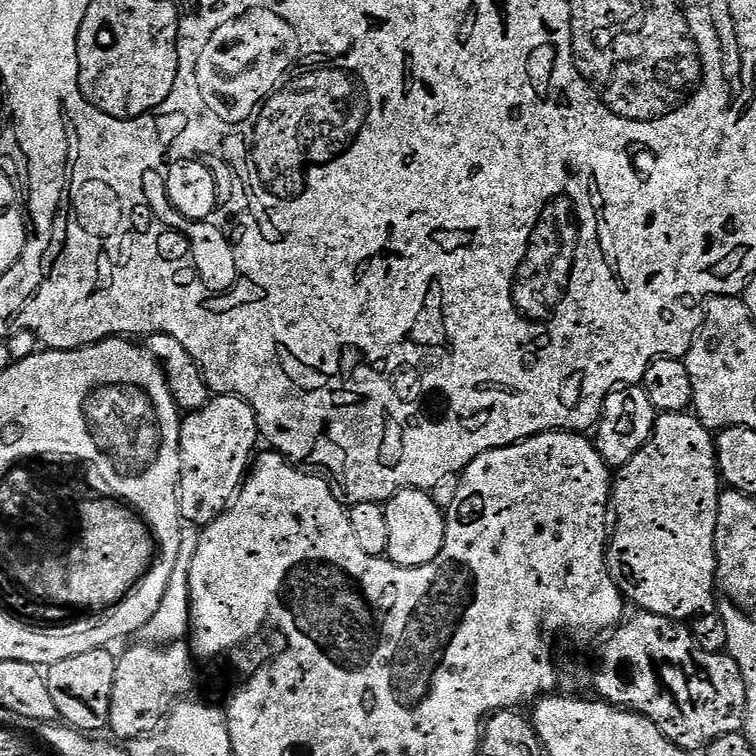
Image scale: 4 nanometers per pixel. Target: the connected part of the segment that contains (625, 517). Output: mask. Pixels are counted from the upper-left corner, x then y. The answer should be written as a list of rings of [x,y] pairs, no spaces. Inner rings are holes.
[[[688,412],[657,415],[652,436],[638,454],[634,454],[634,458],[630,458],[630,462],[615,473],[612,485],[610,504],[614,509],[614,527],[608,541],[608,573],[625,601],[632,603],[633,600],[637,604],[635,607],[642,612],[691,622],[697,629],[714,620],[718,612],[714,538],[721,491],[716,441],[710,429],[702,426],[700,419]]]

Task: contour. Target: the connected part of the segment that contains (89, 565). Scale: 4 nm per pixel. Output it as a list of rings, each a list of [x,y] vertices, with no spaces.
[[[107,498],[108,500],[88,500],[80,508],[80,528],[84,533],[80,536],[80,545],[72,552],[72,561],[68,564],[69,576],[66,577],[67,587],[70,589],[70,600],[76,604],[81,604],[82,607],[88,608],[84,610],[103,610],[105,608],[112,607],[113,604],[116,604],[122,599],[128,591],[130,591],[133,586],[142,579],[142,577],[148,573],[149,568],[152,567],[157,555],[158,555],[158,545],[156,542],[155,536],[152,534],[152,529],[149,528],[147,522],[144,521],[144,517],[136,511],[135,508],[129,506],[127,503],[121,502],[116,498]]]

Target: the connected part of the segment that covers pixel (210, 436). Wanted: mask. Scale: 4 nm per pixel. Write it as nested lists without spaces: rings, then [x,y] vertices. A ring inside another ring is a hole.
[[[213,395],[206,407],[181,419],[178,506],[185,525],[209,524],[226,511],[250,471],[256,440],[258,444],[256,412],[240,396]]]

